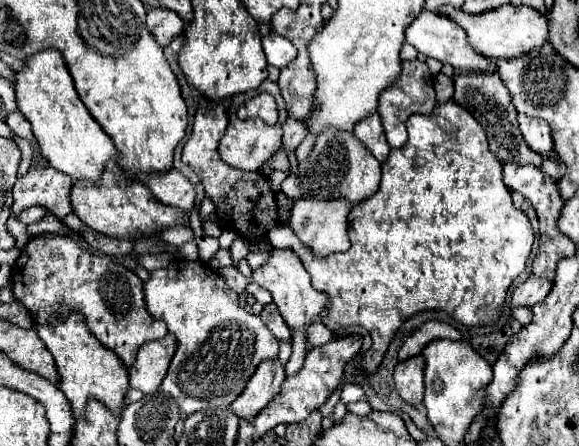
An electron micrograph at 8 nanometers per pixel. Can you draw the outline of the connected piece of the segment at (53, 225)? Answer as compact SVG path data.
M46 210L44 218L32 226L28 226L28 232L32 236L38 236L38 234L44 234L44 232L56 232L56 234L68 234L68 228L50 212Z

